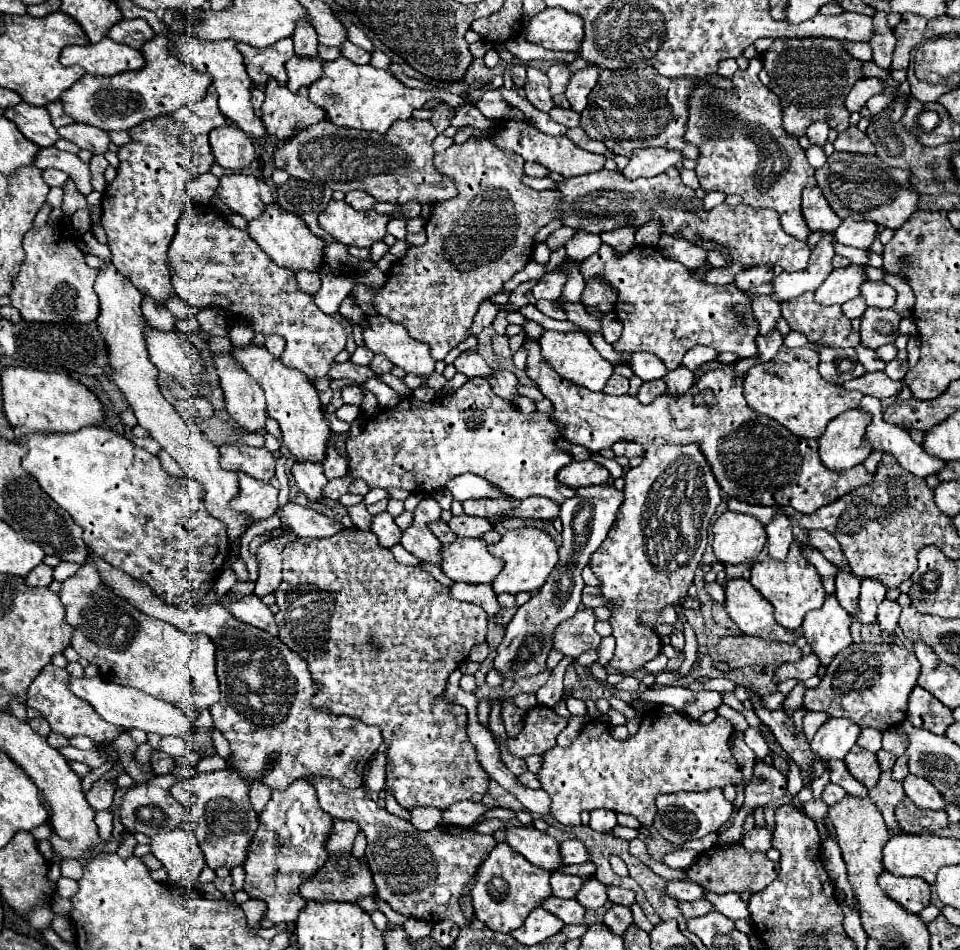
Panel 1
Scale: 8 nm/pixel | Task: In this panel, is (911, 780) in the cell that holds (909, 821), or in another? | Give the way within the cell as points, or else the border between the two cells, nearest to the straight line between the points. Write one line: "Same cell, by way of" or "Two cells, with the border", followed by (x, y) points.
Two cells, with the border (906, 798), (910, 799), (910, 801), (912, 801), (912, 803), (914, 803), (916, 807), (919, 807), (923, 810), (946, 810)

